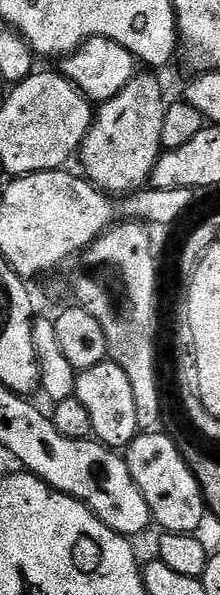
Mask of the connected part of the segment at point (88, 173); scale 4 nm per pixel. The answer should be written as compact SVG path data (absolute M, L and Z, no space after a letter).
M137 72L136 76L114 95L114 99L103 102L95 110L92 126L84 136L84 142L80 145L78 161L84 164L83 176L92 182L97 189L103 190L109 195L133 194L137 190L143 190L149 184L152 169L156 165L162 152L162 119L166 108L164 93L160 90L160 81L151 72Z

